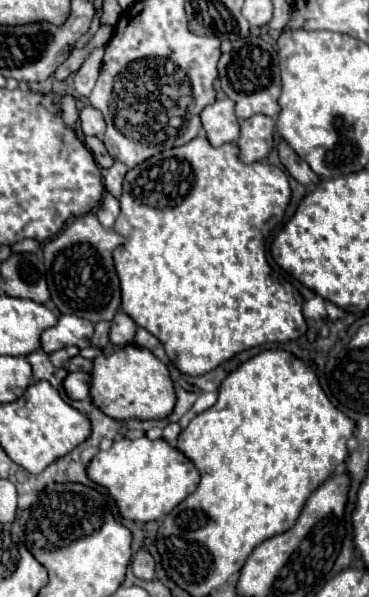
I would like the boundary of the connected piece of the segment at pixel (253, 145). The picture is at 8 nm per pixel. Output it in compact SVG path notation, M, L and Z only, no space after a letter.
M253 115L241 121L241 133L237 139L239 159L243 163L263 161L273 147L275 121L267 115Z

